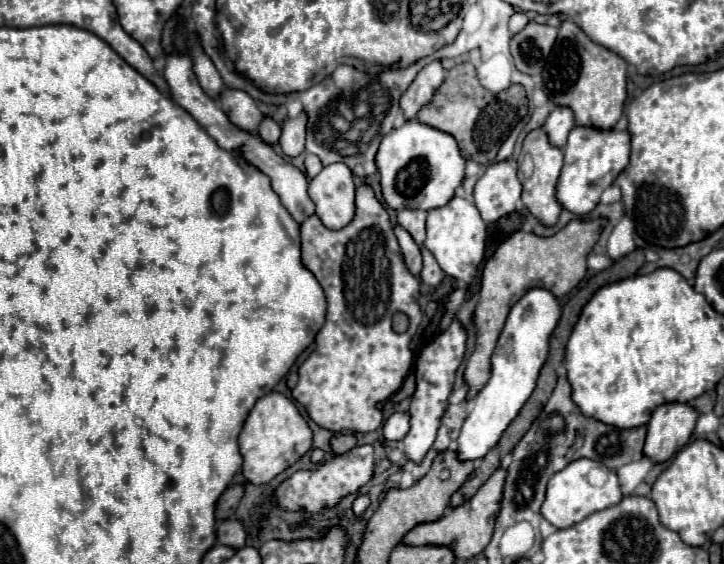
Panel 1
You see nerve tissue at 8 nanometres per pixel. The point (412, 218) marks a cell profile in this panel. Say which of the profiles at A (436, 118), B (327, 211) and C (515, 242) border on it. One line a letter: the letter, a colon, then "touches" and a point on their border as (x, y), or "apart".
A: apart
B: apart
C: apart

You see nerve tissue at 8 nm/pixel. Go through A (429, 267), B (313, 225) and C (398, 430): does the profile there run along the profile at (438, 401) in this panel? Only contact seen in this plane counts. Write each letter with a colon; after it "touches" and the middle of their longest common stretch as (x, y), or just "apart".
A: apart
B: touches (414, 362)
C: touches (409, 427)

